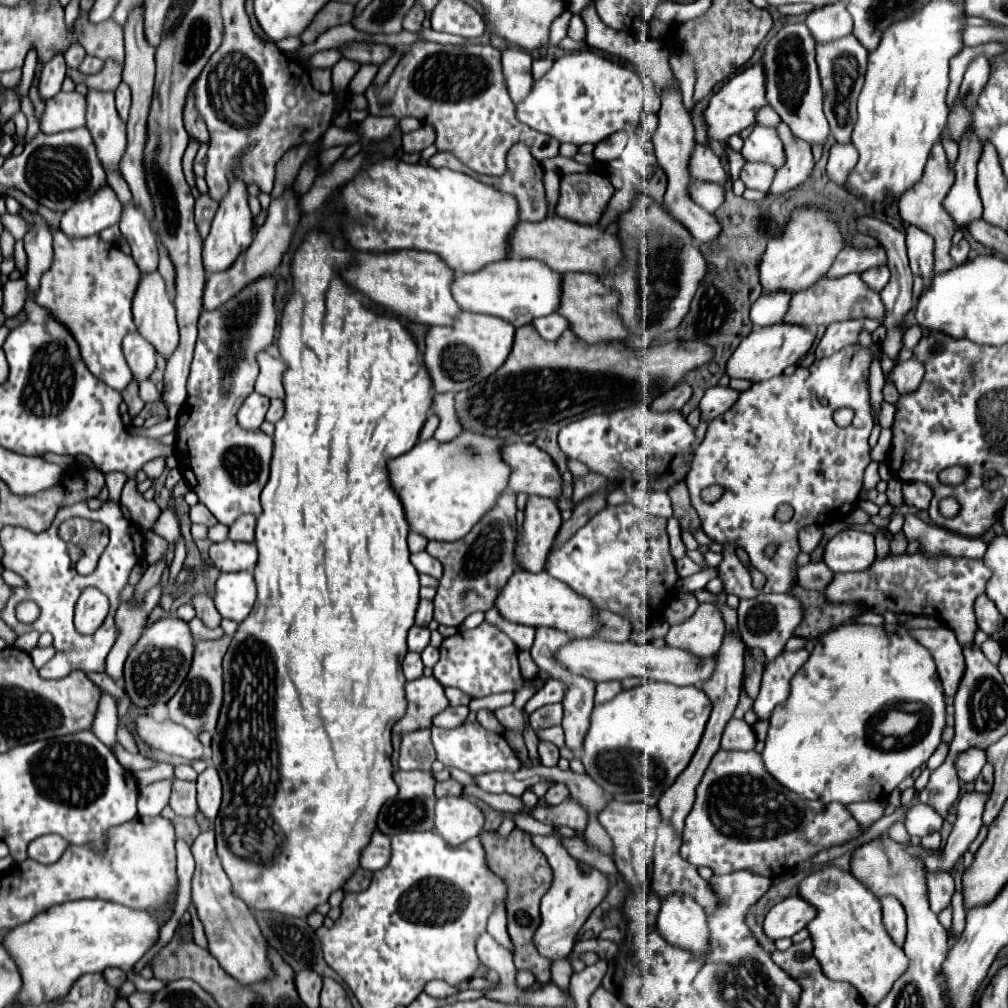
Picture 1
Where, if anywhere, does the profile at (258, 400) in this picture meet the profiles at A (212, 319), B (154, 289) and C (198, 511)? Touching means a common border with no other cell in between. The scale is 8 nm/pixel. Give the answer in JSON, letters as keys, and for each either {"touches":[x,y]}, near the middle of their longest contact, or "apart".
{"A":{"touches":[236,417]},"B":"apart","C":"apart"}

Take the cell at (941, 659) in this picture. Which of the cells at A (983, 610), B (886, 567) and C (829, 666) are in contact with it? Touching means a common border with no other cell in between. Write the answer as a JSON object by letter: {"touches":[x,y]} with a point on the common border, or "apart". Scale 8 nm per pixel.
{"A":"apart","B":{"touches":[954,633]},"C":{"touches":[932,659]}}

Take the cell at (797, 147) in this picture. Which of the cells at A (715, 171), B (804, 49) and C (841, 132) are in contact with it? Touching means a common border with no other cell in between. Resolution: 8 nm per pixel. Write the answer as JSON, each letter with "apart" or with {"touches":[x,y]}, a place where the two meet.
{"A":"apart","B":{"touches":[793,134]},"C":"apart"}

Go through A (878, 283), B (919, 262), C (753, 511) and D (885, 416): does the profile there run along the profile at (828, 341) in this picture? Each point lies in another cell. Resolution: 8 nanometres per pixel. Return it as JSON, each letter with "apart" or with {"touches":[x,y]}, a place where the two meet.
{"A":"apart","B":"apart","C":{"touches":[838,351]},"D":"apart"}

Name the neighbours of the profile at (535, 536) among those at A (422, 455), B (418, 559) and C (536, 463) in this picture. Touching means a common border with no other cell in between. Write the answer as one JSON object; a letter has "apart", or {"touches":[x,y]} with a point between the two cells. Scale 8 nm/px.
{"A":"apart","B":"apart","C":{"touches":[542,496]}}

